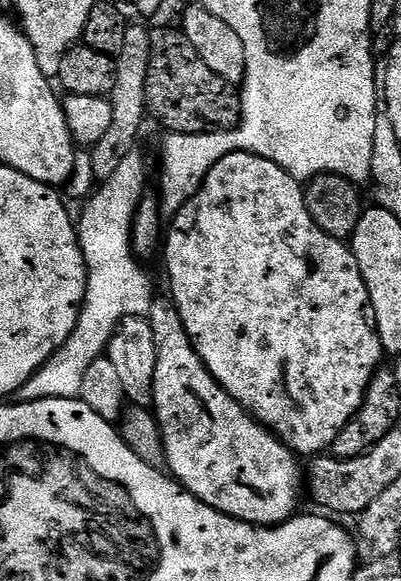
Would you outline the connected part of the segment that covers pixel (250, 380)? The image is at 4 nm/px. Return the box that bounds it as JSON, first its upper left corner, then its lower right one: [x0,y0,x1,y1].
[164,152,384,458]

